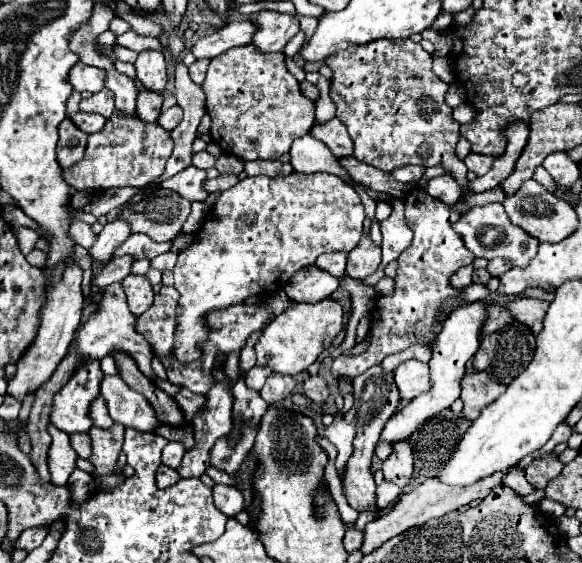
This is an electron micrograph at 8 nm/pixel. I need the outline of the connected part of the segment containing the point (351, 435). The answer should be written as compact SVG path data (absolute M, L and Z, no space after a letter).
M346 394L343 399L343 409L335 416L333 424L323 430L323 436L325 436L329 442L333 442L333 444L337 446L337 450L339 450L337 462L335 462L337 468L343 468L343 464L347 464L349 456L353 454L353 440L355 440L355 434L357 434L357 428L344 420L345 413L353 407L353 394Z

